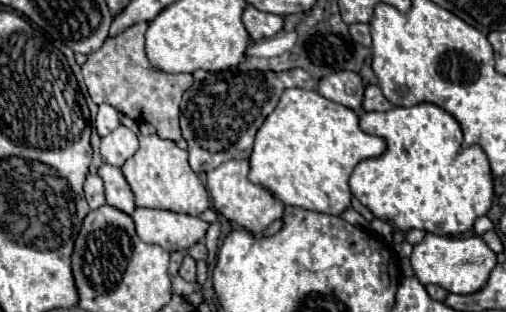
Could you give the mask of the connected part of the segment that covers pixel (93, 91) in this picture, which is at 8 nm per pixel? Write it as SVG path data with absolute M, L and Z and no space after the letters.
M134 24L124 30L116 38L108 38L104 46L92 54L82 64L82 76L88 88L90 98L96 104L110 104L118 112L130 116L132 120L140 118L150 122L156 128L160 138L168 138L172 142L180 140L180 126L178 126L178 112L182 94L194 84L192 74L164 74L156 72L146 58L144 52L144 32L148 24Z

